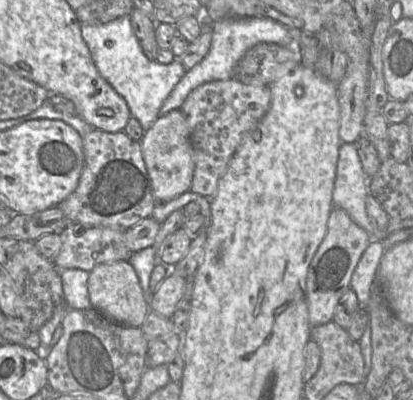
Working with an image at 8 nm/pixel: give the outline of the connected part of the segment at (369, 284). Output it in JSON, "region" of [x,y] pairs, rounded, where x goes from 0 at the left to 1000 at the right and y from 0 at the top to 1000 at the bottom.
{"region":[[[898,600],[852,685],[847,720],[862,733],[877,770],[886,770],[915,698],[915,673],[930,628],[925,603]]]}

